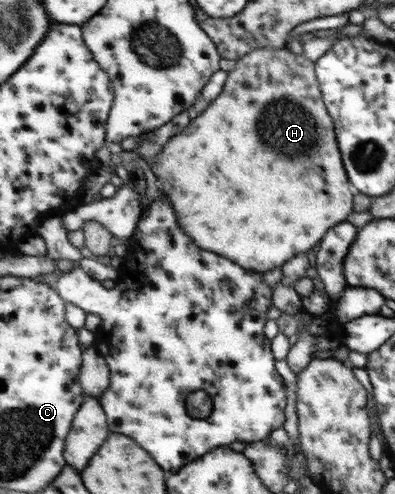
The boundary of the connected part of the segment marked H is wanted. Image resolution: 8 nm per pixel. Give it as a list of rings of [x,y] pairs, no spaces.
[[[297,48],[254,49],[253,52],[236,60],[234,69],[226,72],[224,86],[218,97],[190,121],[180,133],[171,137],[168,143],[162,146],[158,156],[154,156],[150,164],[146,164],[146,170],[150,170],[156,177],[156,184],[166,199],[174,205],[174,213],[178,213],[178,225],[182,225],[182,231],[192,239],[196,247],[212,251],[212,253],[222,253],[222,257],[230,257],[230,261],[234,261],[236,265],[251,269],[253,272],[266,273],[274,267],[280,268],[293,255],[312,249],[318,241],[321,241],[320,237],[324,237],[333,225],[346,219],[346,215],[353,210],[354,190],[346,177],[339,149],[336,147],[332,118],[328,115],[321,99],[316,67]]]

